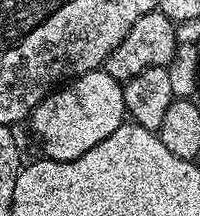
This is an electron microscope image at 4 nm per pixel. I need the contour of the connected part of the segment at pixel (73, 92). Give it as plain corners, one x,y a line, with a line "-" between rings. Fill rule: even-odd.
102,68
79,74
68,84
48,94
31,115
33,134
41,145
40,153
56,162
70,162
95,148
95,144
107,140
107,136
111,136
111,132
126,121
124,91
124,85
116,82

